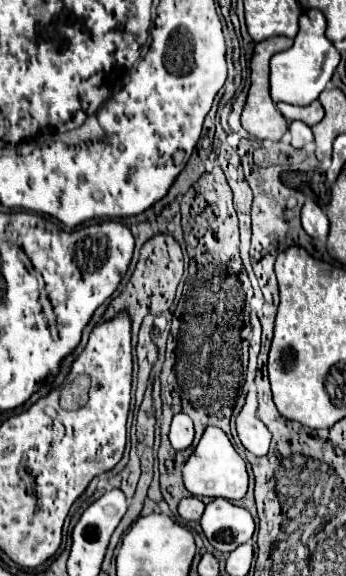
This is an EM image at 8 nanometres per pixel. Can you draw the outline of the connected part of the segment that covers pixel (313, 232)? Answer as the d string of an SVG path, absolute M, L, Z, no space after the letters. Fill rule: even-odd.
M306 200L306 204L302 206L302 226L310 238L322 242L328 238L330 223L326 211L314 200Z

